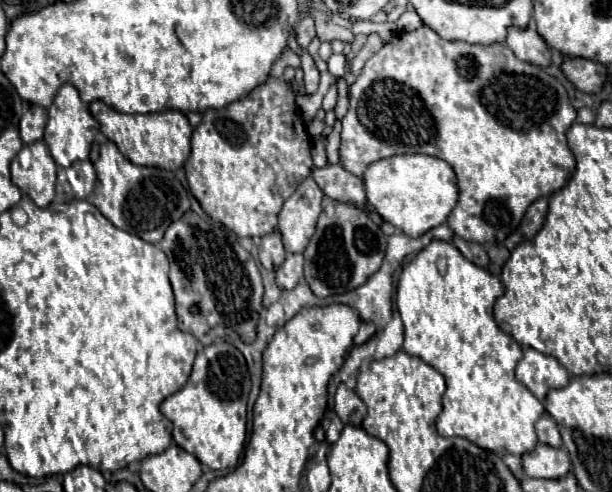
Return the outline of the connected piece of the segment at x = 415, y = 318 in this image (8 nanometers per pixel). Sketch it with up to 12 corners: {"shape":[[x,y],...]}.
{"shape":[[433,239],[403,267],[403,351],[447,381],[439,435],[537,445],[495,275]]}

